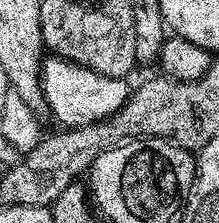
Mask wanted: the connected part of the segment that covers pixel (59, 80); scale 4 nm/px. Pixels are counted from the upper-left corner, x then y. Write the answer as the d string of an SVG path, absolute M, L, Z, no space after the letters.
M56 55L44 58L41 66L41 90L45 96L44 108L53 112L58 126L78 129L81 125L102 121L105 117L117 113L119 107L129 98L130 82L123 77L99 75L87 67L77 65Z

